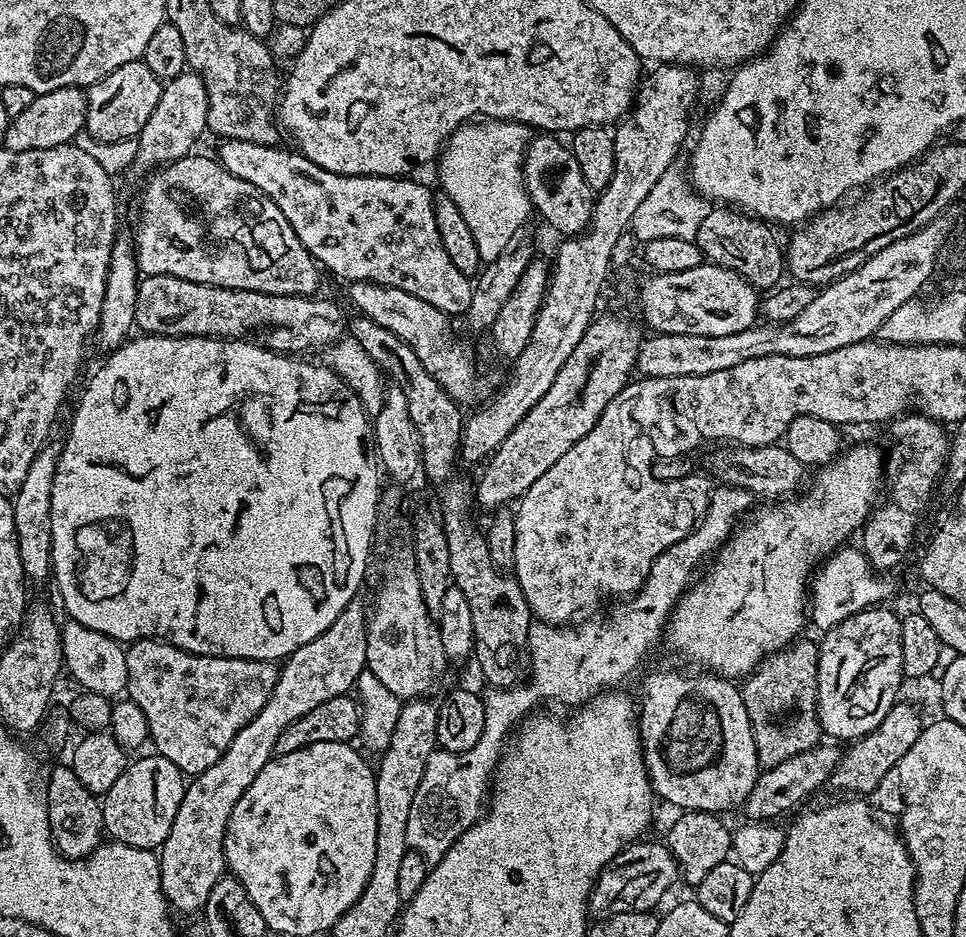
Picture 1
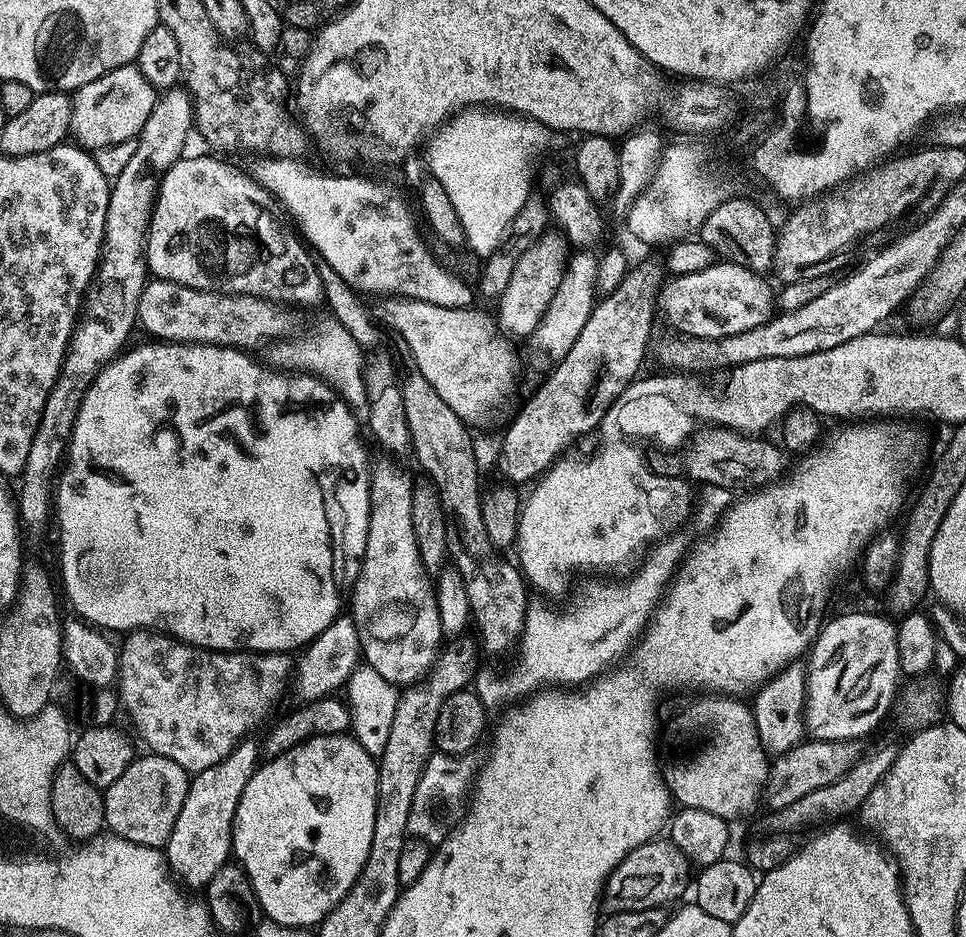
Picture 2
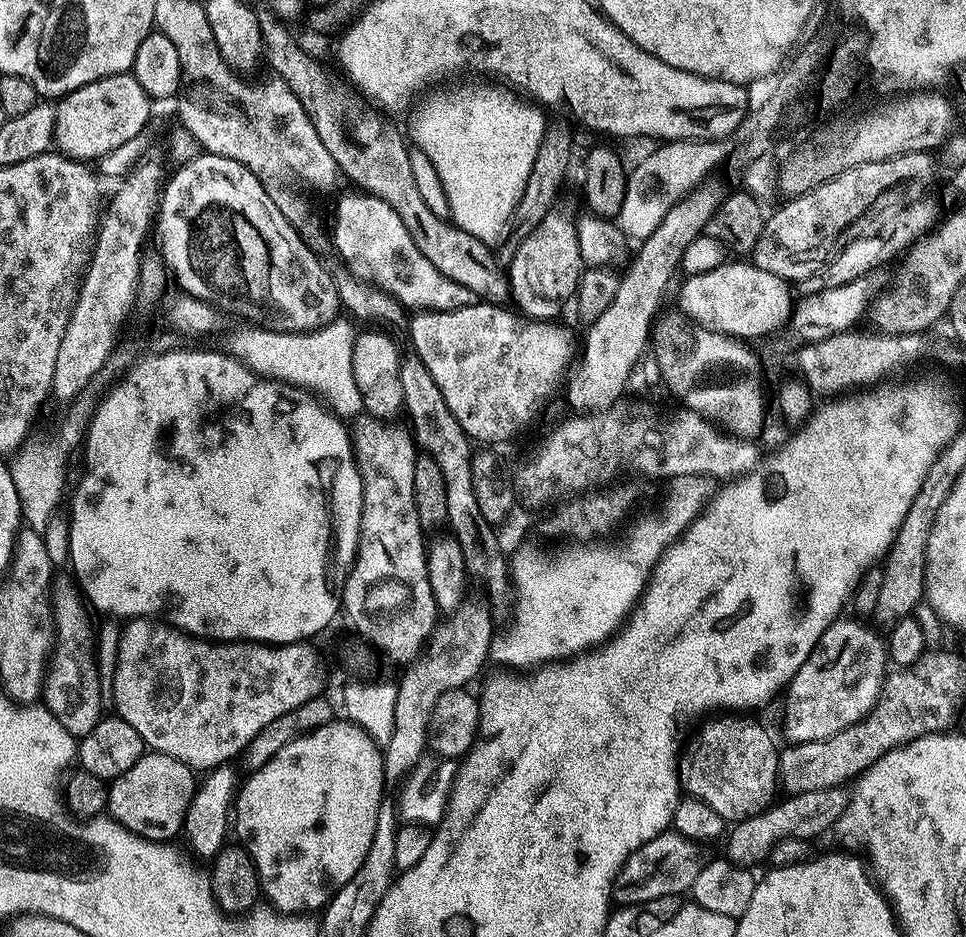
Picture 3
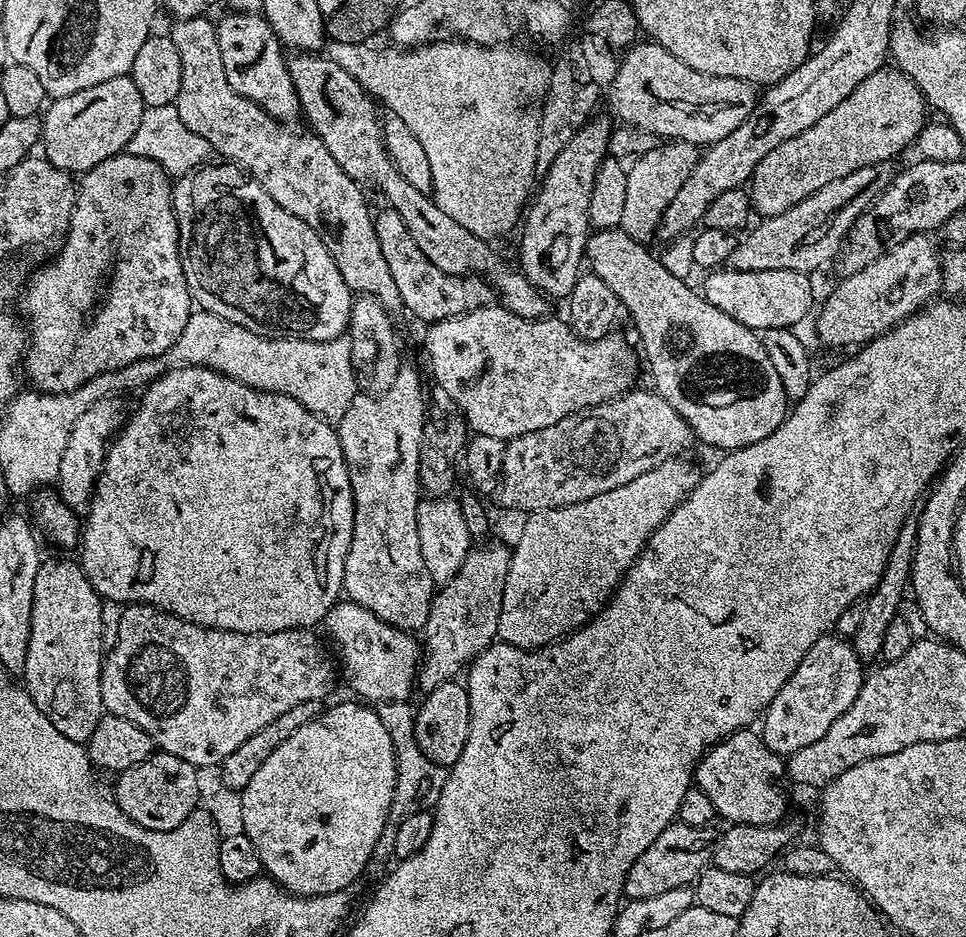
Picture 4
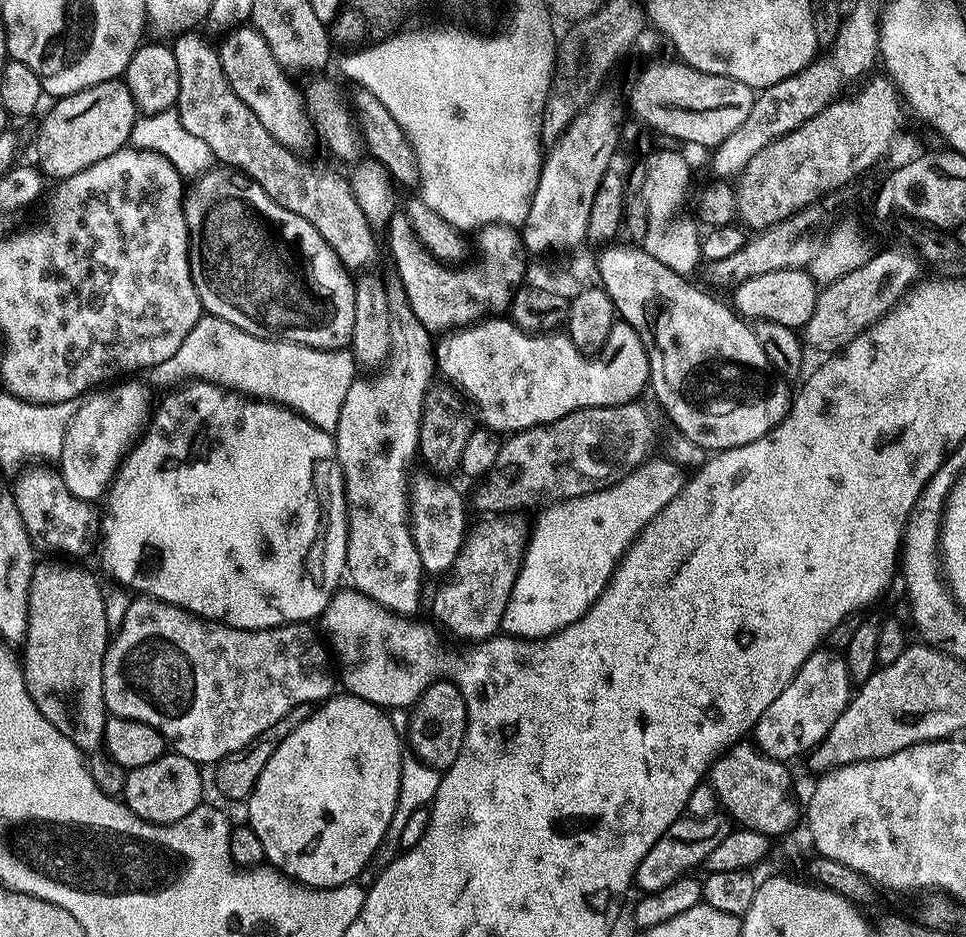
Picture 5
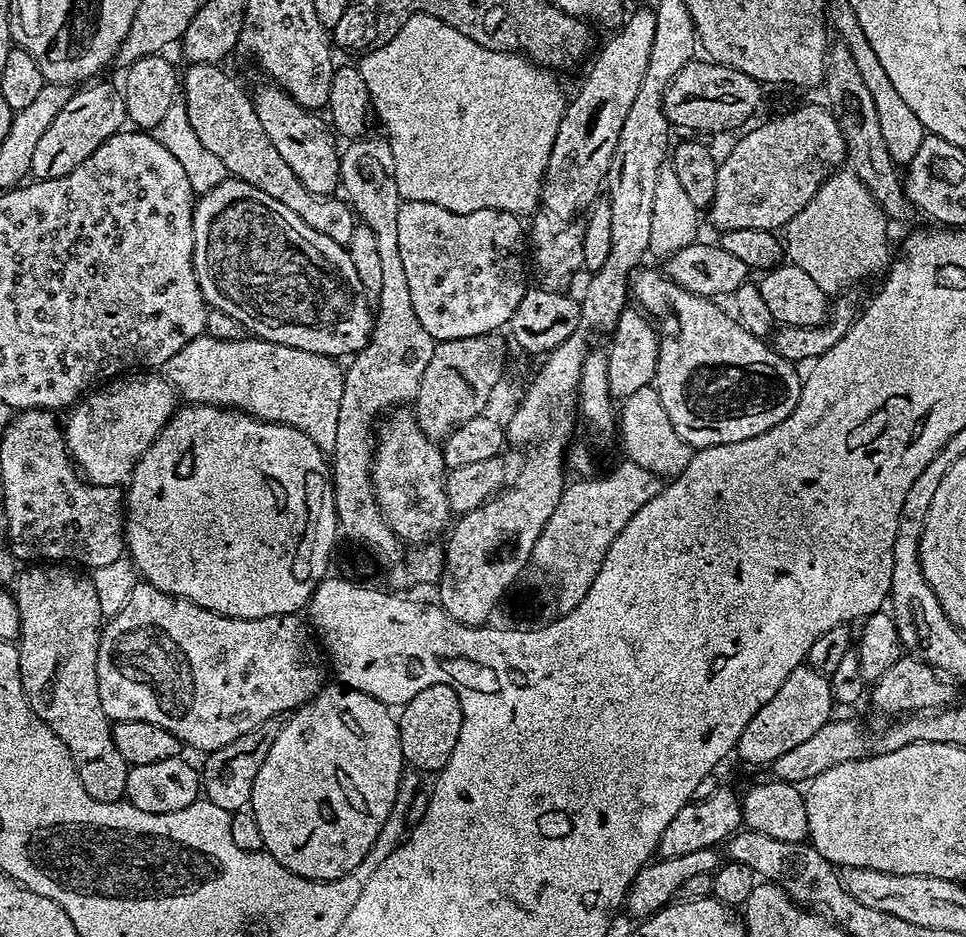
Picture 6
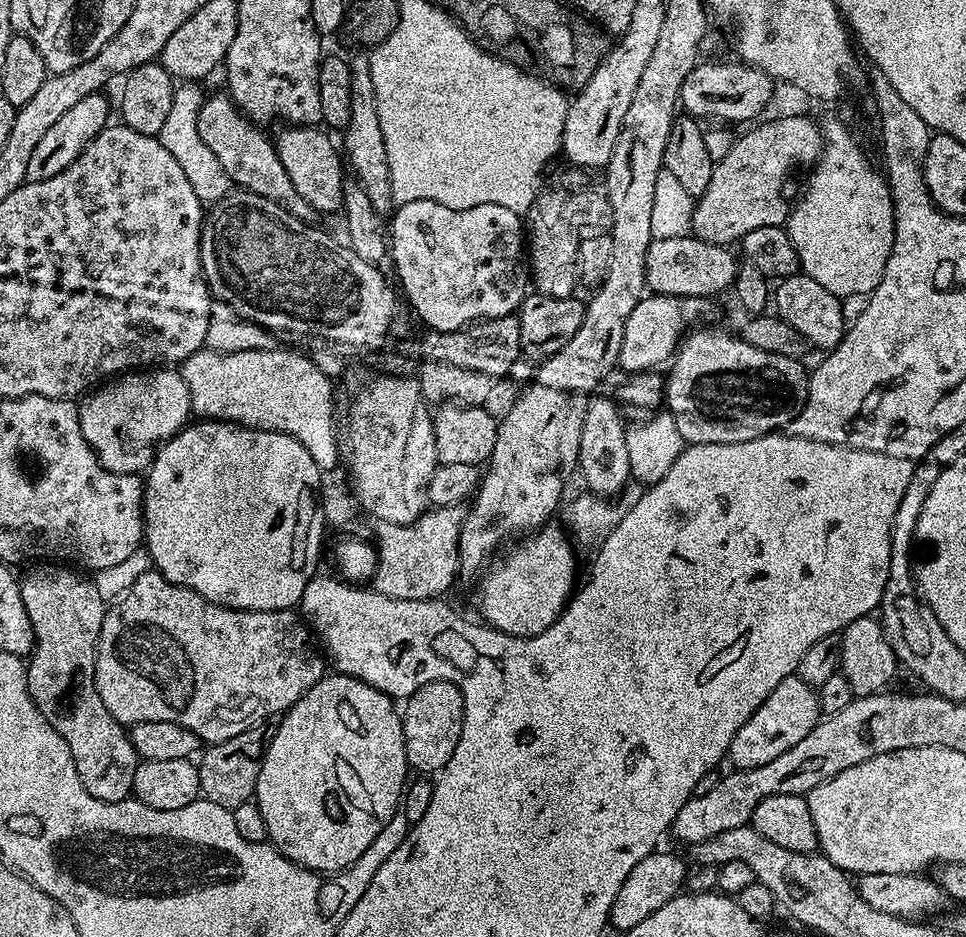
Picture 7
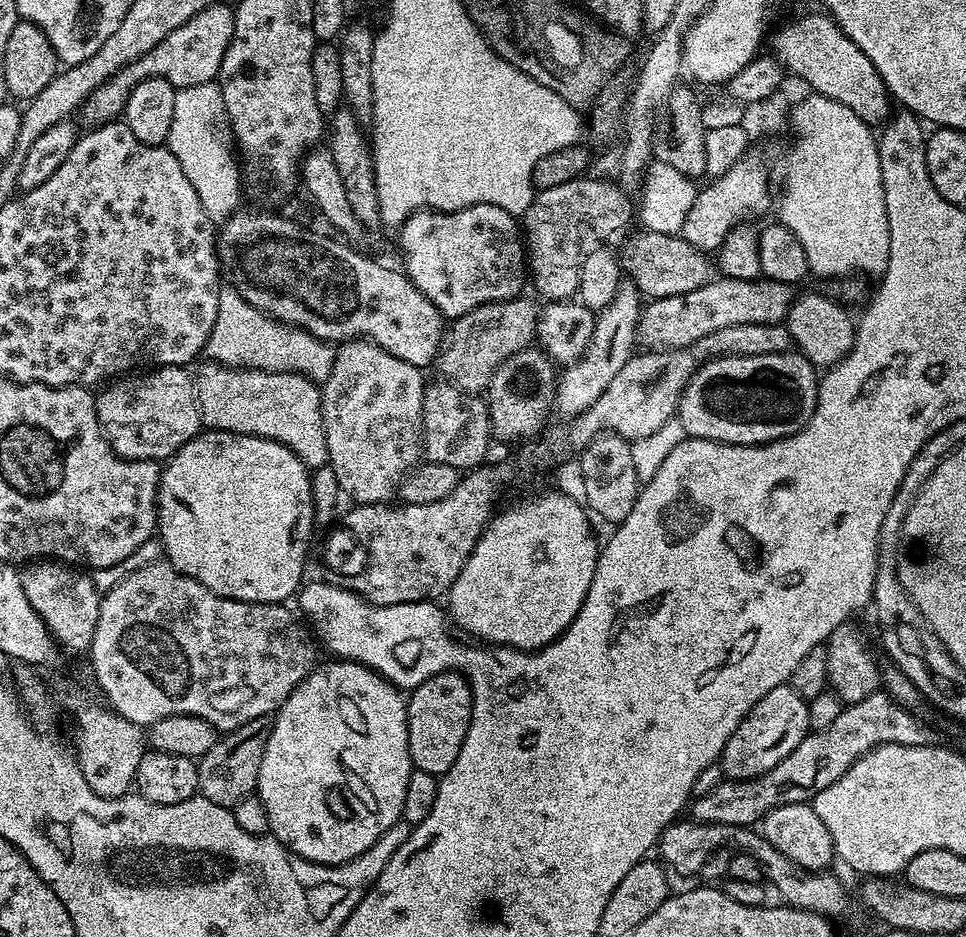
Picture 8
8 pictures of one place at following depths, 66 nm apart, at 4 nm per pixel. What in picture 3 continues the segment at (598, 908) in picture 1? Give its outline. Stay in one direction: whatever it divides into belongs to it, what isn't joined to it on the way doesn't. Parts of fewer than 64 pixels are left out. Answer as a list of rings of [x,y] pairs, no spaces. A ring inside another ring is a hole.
[[[675,830],[664,832],[661,836],[646,842],[626,861],[616,875],[616,886],[612,889],[613,901],[620,906],[641,905],[654,898],[687,893],[692,887],[694,878],[698,878],[706,863],[706,856],[700,853],[700,848],[701,845],[697,841]]]

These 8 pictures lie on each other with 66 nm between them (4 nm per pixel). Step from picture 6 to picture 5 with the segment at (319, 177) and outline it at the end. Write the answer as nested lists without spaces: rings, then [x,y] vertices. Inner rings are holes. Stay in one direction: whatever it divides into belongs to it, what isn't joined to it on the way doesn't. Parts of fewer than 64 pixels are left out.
[[[233,28],[218,46],[222,70],[238,98],[254,110],[254,118],[266,126],[269,134],[291,152],[304,154],[314,140],[314,121],[308,114],[305,93],[292,85],[293,77],[276,61],[270,46],[257,28]]]

